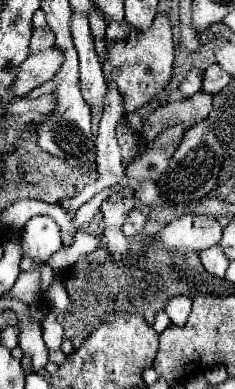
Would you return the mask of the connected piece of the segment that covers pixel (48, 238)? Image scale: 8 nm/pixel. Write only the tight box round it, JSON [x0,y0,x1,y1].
[20,216,62,262]

